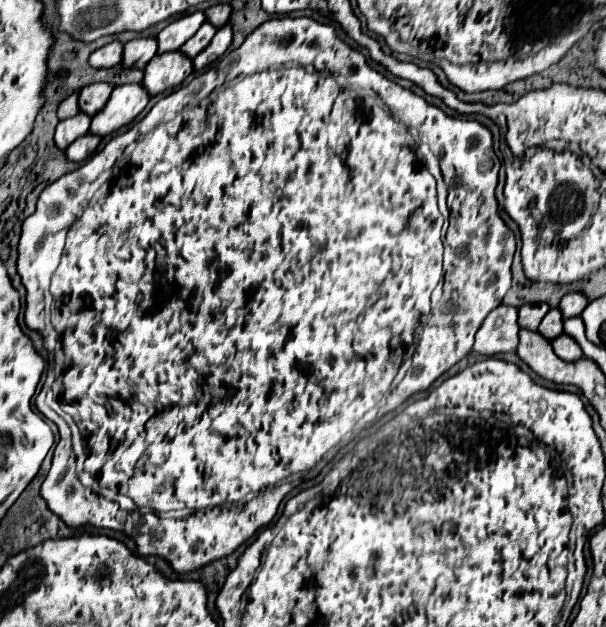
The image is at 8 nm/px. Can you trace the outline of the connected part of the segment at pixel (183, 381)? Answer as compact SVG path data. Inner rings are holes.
M303 16L303 18L271 18L271 20L267 20L267 22L265 22L265 24L261 24L261 26L259 26L259 28L255 28L255 30L253 30L253 32L251 32L251 34L249 34L249 36L247 36L247 38L245 38L245 42L243 42L243 44L241 44L241 48L239 48L239 50L237 50L237 52L231 52L231 54L225 54L225 56L223 56L223 58L221 58L221 60L219 60L219 62L217 62L217 64L215 64L215 67L213 67L213 68L209 68L209 69L207 69L207 70L206 70L206 71L205 71L205 72L203 72L203 73L202 73L202 74L199 74L199 75L197 75L197 76L196 76L196 77L195 77L195 78L194 78L194 79L193 79L193 80L192 80L192 81L191 81L191 82L190 82L190 83L188 83L188 84L185 84L185 85L182 85L182 86L181 86L181 87L180 87L180 88L179 88L179 89L178 89L178 90L175 90L175 91L174 91L174 92L173 92L173 93L171 93L171 94L169 94L169 95L167 95L167 96L165 96L165 97L163 97L163 98L162 98L162 99L161 99L161 100L160 100L160 101L159 101L159 102L158 102L158 103L157 103L157 104L155 104L155 105L154 105L154 106L153 106L153 108L152 108L152 109L151 109L151 110L150 110L150 111L149 111L149 113L148 113L148 114L147 114L147 115L146 115L146 116L145 116L145 117L144 117L144 118L143 118L143 119L142 119L142 120L140 120L140 121L139 121L139 122L137 122L137 123L136 123L136 124L134 124L134 125L133 125L133 126L132 126L132 127L131 127L131 129L129 129L129 130L128 130L128 131L127 131L127 132L125 132L125 133L123 133L123 134L119 134L119 135L117 135L117 136L115 136L115 137L113 137L113 138L111 138L111 140L110 140L110 141L108 141L108 142L107 142L107 144L105 144L105 148L103 148L103 150L101 150L101 152L98 152L98 153L96 153L96 154L94 154L94 156L93 156L93 160L89 160L89 161L87 161L87 162L85 162L85 164L83 164L83 166L81 166L81 168L77 168L77 170L75 170L75 172L69 172L69 174L63 174L63 176L61 176L61 178L59 178L59 180L55 180L55 182L53 182L53 184L49 184L49 186L47 186L47 188L45 188L45 190L43 190L43 192L41 192L41 196L39 196L39 202L37 202L37 210L35 210L35 212L33 212L33 214L31 214L31 216L29 216L29 218L27 218L27 220L25 220L25 222L23 222L23 232L21 232L21 240L19 240L19 260L17 260L17 272L19 272L19 276L21 276L21 280L23 280L23 286L25 286L25 288L27 288L27 310L25 310L25 322L27 322L27 326L29 326L29 328L35 328L35 330L39 330L39 332L43 332L43 328L45 328L45 322L43 322L43 306L45 306L45 296L43 296L43 291L46 291L46 290L49 290L49 287L50 287L50 283L51 283L51 294L53 294L53 300L55 300L55 302L53 302L53 308L51 308L51 322L53 322L53 326L55 326L55 330L57 330L57 332L59 332L59 346L57 346L57 350L55 350L55 374L57 374L57 378L55 378L55 382L53 382L53 392L55 392L55 394L57 394L57 400L59 400L59 404L61 404L61 408L63 408L63 410L65 410L65 412L67 412L67 414L71 414L71 416L73 416L73 418L75 418L75 422L77 422L77 426L79 426L79 430L81 430L81 438L83 438L83 444L85 444L85 452L87 452L87 460L85 460L85 470L87 470L87 472L89 472L89 474L91 474L91 476L93 476L93 478L95 478L95 480L105 480L105 484L101 484L101 486L103 486L103 488L113 488L113 490L119 490L119 492L123 492L123 494L127 494L127 496L129 496L129 498L133 498L133 502L135 502L135 504L137 504L137 508L151 508L151 512L147 512L147 514L141 514L141 512L139 512L139 510L123 510L123 508L121 508L121 506L119 506L119 504L117 504L117 502L111 502L111 500L107 500L107 498L105 498L105 496L101 496L101 494L97 494L97 492L93 492L93 490L91 490L91 488L85 488L85 486L83 486L83 484L81 484L81 482L79 482L79 480L77 480L77 470L75 470L75 462L77 462L77 458L75 458L75 454L73 454L73 448L71 448L71 430L69 430L69 426L67 426L67 422L65 422L65 420L57 420L57 412L53 412L53 410L51 410L51 408L49 408L49 406L47 406L47 402L37 402L37 408L39 408L39 410L41 410L41 412L43 412L43 414L45 414L45 416L47 416L47 418L49 418L49 420L53 420L53 422L55 422L55 424L57 424L57 428L59 428L59 434L61 434L61 440L59 440L59 444L57 444L57 448L55 448L55 454L53 454L53 466L51 466L51 470L49 470L49 474L47 474L47 478L45 478L45 482L43 482L43 486L41 486L41 496L43 496L43 498L45 498L45 502L47 502L47 506L49 506L49 510L51 510L51 512L55 512L55 514L57 514L57 516L59 516L59 518L61 518L61 520L63 520L63 522L65 522L65 524L69 524L69 526L71 526L71 528L81 528L81 526L93 526L93 528L111 528L111 530L119 530L119 532L125 532L125 534L127 534L127 536L129 536L129 538L133 538L133 540L135 540L135 544L137 544L137 552L139 552L139 556L159 556L159 558L163 558L163 560L167 560L167 562L169 562L169 566L171 566L171 568L173 568L173 570L175 570L175 572L191 572L191 570L197 570L197 568L203 568L203 566L205 566L205 564L209 564L209 562L213 562L213 560L219 560L219 558L225 558L225 556L229 556L229 554L231 554L231 552L235 552L235 550L237 550L237 548L239 548L239 546L241 546L241 544L243 544L243 542L245 542L245 540L249 540L249 538L251 538L251 536L253 536L253 534L255 534L255 532L257 532L257 530L259 530L259 528L263 528L263 526L267 526L267 524L269 524L269 522L271 522L271 520L273 520L273 516L275 516L275 514L277 514L277 508L279 508L279 502L281 502L281 500L283 500L283 498L285 498L285 494L289 494L289 490L291 490L291 488L295 488L295 486L297 486L297 484L295 484L295 482L285 482L285 484L283 484L283 478L287 478L287 476L291 476L291 474L295 474L295 472L301 472L301 481L303 481L303 480L306 480L306 479L313 479L313 478L314 478L314 477L316 477L316 476L317 476L317 475L318 475L318 474L319 474L319 473L320 473L320 471L321 471L321 470L322 470L322 468L323 468L323 467L324 467L324 466L325 466L325 465L326 465L326 464L327 464L327 463L328 463L328 462L327 462L327 461L326 461L326 460L324 460L324 459L323 459L323 457L324 457L324 456L325 456L325 455L326 455L326 454L327 454L327 450L331 450L331 448L336 448L336 449L337 449L337 453L338 453L338 452L339 452L339 451L340 451L340 449L341 449L341 448L343 448L343 447L345 447L345 446L346 446L346 445L347 445L347 444L349 444L349 443L350 443L350 442L351 442L351 441L352 441L352 440L354 440L354 439L355 439L355 438L356 438L356 437L357 437L357 436L358 436L358 435L359 435L359 434L360 434L360 433L361 433L361 432L362 432L362 431L363 431L363 430L365 430L365 429L367 429L367 428L369 428L369 427L370 427L370 426L371 426L371 425L372 425L372 424L373 424L373 423L374 423L374 422L376 422L376 421L377 421L377 420L378 420L378 419L379 419L379 413L381 413L381 415L383 415L383 414L385 414L385 413L388 413L388 412L391 412L391 411L393 411L393 410L395 410L395 408L397 408L397 406L399 406L399 404L401 404L401 402L403 402L403 400L405 400L405 398L409 398L409 396L411 396L411 394L415 394L415 392L419 392L419 390L427 390L427 388L429 388L429 386L431 386L431 384L433 384L433 382L435 382L435 380L437 380L437 378L439 378L439 376L441 376L441 374L443 374L443 372L447 372L447 370L449 370L449 368L451 368L451 366L453 366L453 364L457 364L457 362L459 362L459 360L461 360L461 358L463 358L463 356L465 356L465 354L467 354L467 352L469 352L469 350L471 350L471 346L473 346L473 338L475 338L475 332L477 332L477 330L479 330L479 326L481 326L481 324L483 324L483 320L485 320L485 318L487 318L487 314L489 314L489 312L491 312L491 310L493 310L493 308L497 308L497 306L499 306L499 304L501 304L501 300L503 300L503 296L505 296L505 292L507 292L507 290L509 290L509 288L511 288L511 260L513 260L513 254L515 254L515 234L513 234L513 232L511 232L511 230L509 230L509 228L507 228L507 224L505 224L505 222L503 222L503 220L501 220L501 216L499 216L499 204L497 204L497 198L495 198L495 188L497 188L497 172L499 172L499 166L501 166L501 162L499 162L499 158L497 158L497 156L495 156L495 152L493 152L493 140L491 140L491 132L489 132L489 130L487 130L487 128L485 128L485 126L483 126L483 124L479 124L479 122L475 122L475 120L457 120L457 118L451 118L451 116L447 116L447 114L445 114L445 112L443 112L443 110L439 110L439 108L437 108L437 106L431 106L431 104L427 104L427 102L425 102L425 100L423 100L423 98L421 98L421 96L417 96L417 94L413 94L413 92L412 92L412 91L411 91L411 90L407 90L407 88L401 88L401 86L399 86L399 84L395 84L395 82L391 82L391 80L387 80L387 78L385 78L385 76L381 76L381 74L379 74L379 72L375 72L375 69L373 69L373 68L372 68L372 67L371 67L371 66L370 66L370 65L369 65L369 63L368 63L368 62L367 62L367 60L366 60L366 58L365 58L365 57L364 57L364 56L363 56L363 54L361 54L361 52L357 52L357 50L353 50L353 48L351 48L351 46L349 46L349 44L345 44L345 42L343 42L343 40L339 40L339 38L337 38L337 36L335 36L335 32L333 32L333 28L331 28L331 26L327 26L327 24L319 24L319 22L317 22L317 20L313 20L313 18L305 18L305 16ZM172 111L173 111L173 113L177 113L177 112L179 112L179 114L177 114L177 116L175 116L175 118L173 118L173 120L167 120L167 122L163 122L163 120L162 120L162 119L163 119L163 118L164 118L164 116L165 116L165 115L166 115L166 114L167 114L167 113L169 113L169 112L172 112ZM133 140L137 140L137 148L133 148L133 152L129 152L129 160L125 160L125 164L117 164L117 160L121 160L121 156L125 156L125 148L129 148L129 144L131 144L131 142L133 142ZM105 164L113 164L113 166L111 166L111 168L109 168L109 170L111 170L111 176L109 176L109 178L107 178L107 180L105 180L105 182L103 182L103 184L101 184L101 186L99 186L99 188L97 188L97 190L95 190L95 192L93 192L93 196L91 196L91 200L89 200L89 204L87 204L87 192L89 192L89 184L91 184L91 182L93 182L93 180L95 180L95 178L97 178L97 176L99 176L99 174L101 174L101 172L103 172L103 170L105 170ZM446 233L447 233L447 242L449 242L449 244L451 244L451 246L455 246L455 260L453 260L453 268L449 268L449 270L447 270L447 274L445 274L445 278L443 278L443 275L444 275L444 274L443 274L443 270L442 270L442 266L443 266L443 258L453 258L453 257L454 257L454 252L448 252L448 253L446 253L446 251L447 251L447 250L453 250L453 249L452 249L452 248L451 248L451 247L450 247L450 246L449 246L449 245L448 245L448 244L446 244L446 241L445 241L445 236L446 236ZM377 298L381 298L381 318L377 318ZM412 344L415 344L415 351L414 351L414 353L413 353L413 355L412 355L412 357L411 357L411 358L408 358L408 357L406 357L406 355L405 355L405 352L407 352L407 348L409 348L409 347L410 347L410 346L411 346L411 345L412 345ZM141 420L148 420L148 421L147 421L147 422L146 422L146 423L145 423L145 425L144 425L144 426L141 426ZM185 506L187 506L187 508L191 508L191 510L195 510L195 512L193 512L193 514L191 514L191 516L187 516L187 518L179 518L179 520L165 520L165 518L161 518L161 516L159 516L159 512L167 512L167 510L179 510L179 508L185 508Z

